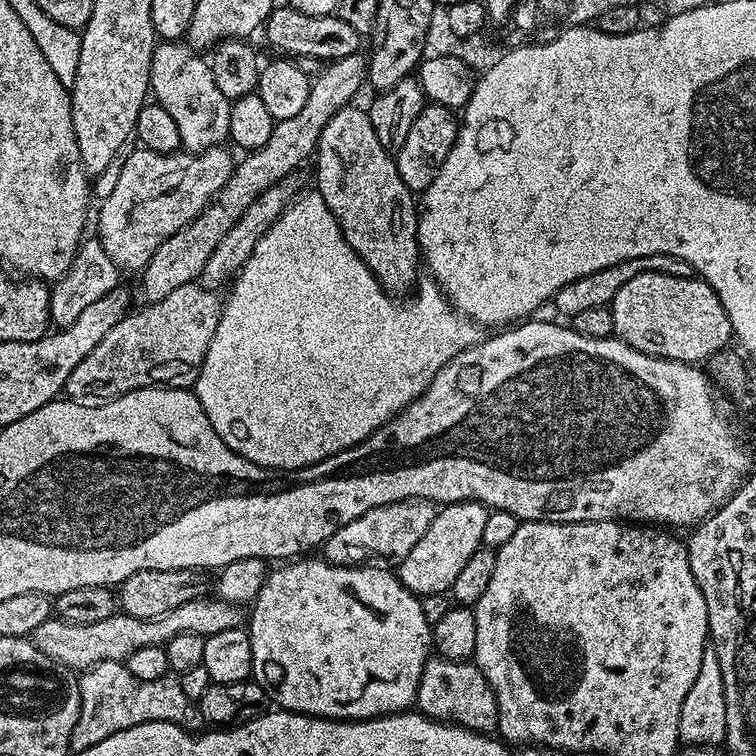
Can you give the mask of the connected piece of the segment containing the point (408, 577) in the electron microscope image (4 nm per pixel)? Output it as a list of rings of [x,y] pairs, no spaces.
[[[467,500],[457,504],[445,504],[439,509],[430,522],[430,530],[422,534],[422,539],[406,554],[398,566],[398,575],[402,586],[406,586],[418,597],[447,593],[454,586],[454,578],[466,567],[474,550],[482,547],[482,530],[486,527],[489,509],[477,500]]]

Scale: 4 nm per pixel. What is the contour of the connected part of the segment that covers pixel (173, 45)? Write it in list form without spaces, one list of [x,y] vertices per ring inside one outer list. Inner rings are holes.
[[[184,42],[157,43],[152,55],[151,95],[178,125],[180,143],[187,151],[219,148],[229,139],[231,103],[214,82],[212,65],[199,51]]]

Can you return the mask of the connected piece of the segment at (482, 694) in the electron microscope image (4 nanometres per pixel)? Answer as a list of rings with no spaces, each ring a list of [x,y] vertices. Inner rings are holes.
[[[433,655],[424,664],[422,678],[418,682],[418,694],[415,707],[420,715],[430,720],[442,720],[445,724],[454,724],[465,728],[467,732],[492,734],[496,732],[498,722],[498,702],[490,682],[478,670],[475,662],[466,660],[447,660]]]

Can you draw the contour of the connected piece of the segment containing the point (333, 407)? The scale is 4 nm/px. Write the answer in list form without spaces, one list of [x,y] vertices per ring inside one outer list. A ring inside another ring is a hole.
[[[309,190],[305,196],[304,193],[297,195],[288,209],[280,215],[278,222],[274,222],[274,226],[270,226],[270,230],[266,230],[266,234],[258,238],[258,246],[254,246],[250,258],[235,277],[231,285],[232,293],[228,300],[226,296],[220,309],[218,330],[214,330],[210,350],[206,350],[202,370],[194,385],[198,402],[202,402],[202,410],[206,410],[206,418],[210,418],[210,426],[214,426],[218,438],[222,438],[222,442],[226,442],[230,450],[242,454],[242,458],[258,466],[293,472],[295,468],[317,464],[335,452],[354,447],[371,432],[394,419],[406,405],[413,404],[428,389],[430,382],[434,382],[438,370],[442,370],[446,362],[462,354],[462,350],[480,343],[482,339],[481,325],[457,312],[435,280],[424,279],[415,285],[414,292],[417,292],[417,296],[412,296],[409,300],[395,300],[397,297],[384,291],[366,262],[362,262],[362,258],[354,254],[338,226],[336,216],[330,214],[330,206],[322,202],[320,193]]]

